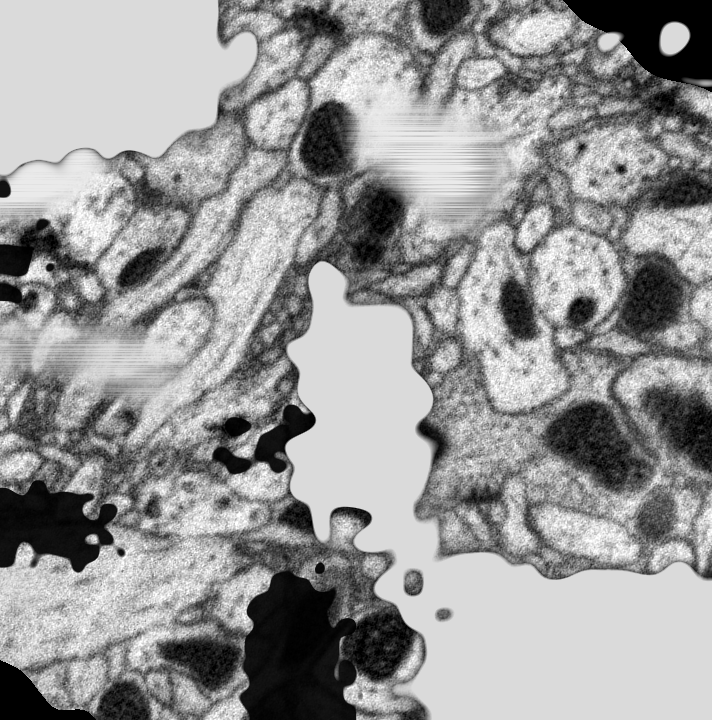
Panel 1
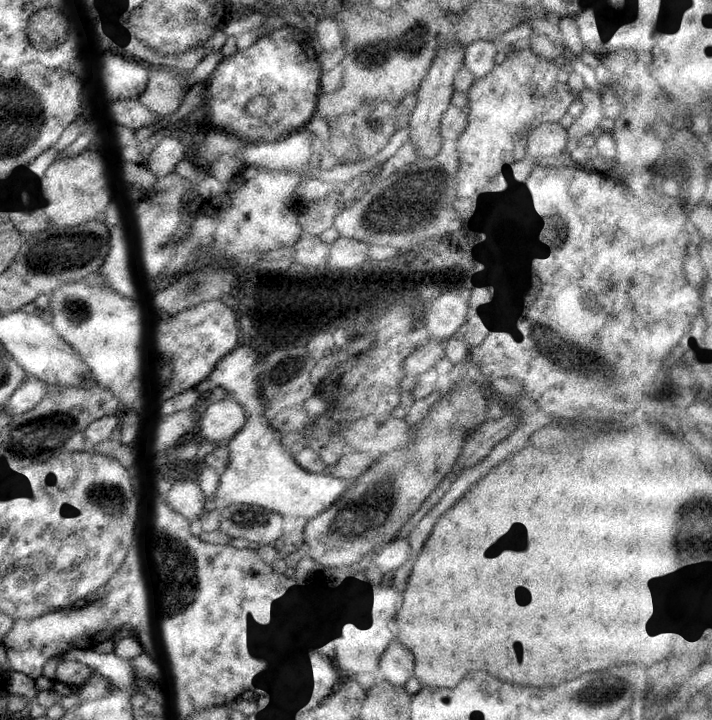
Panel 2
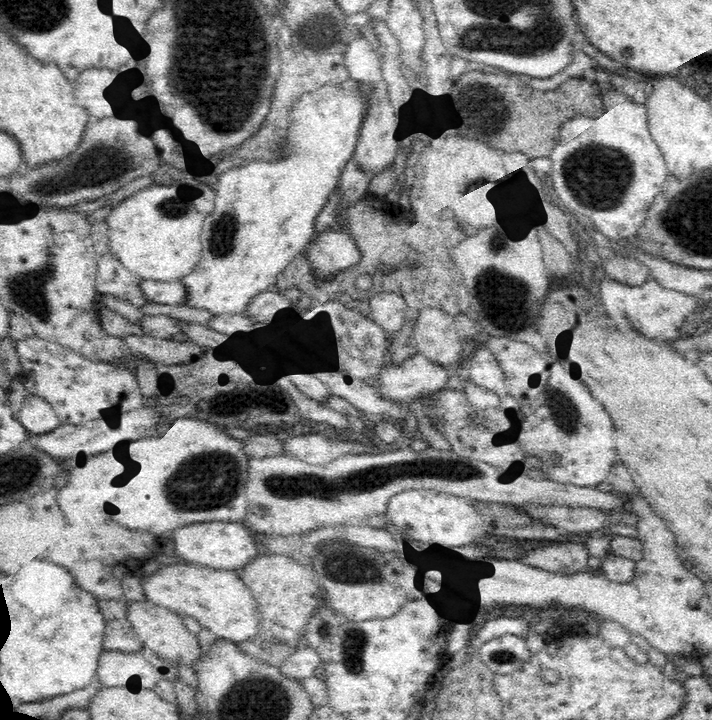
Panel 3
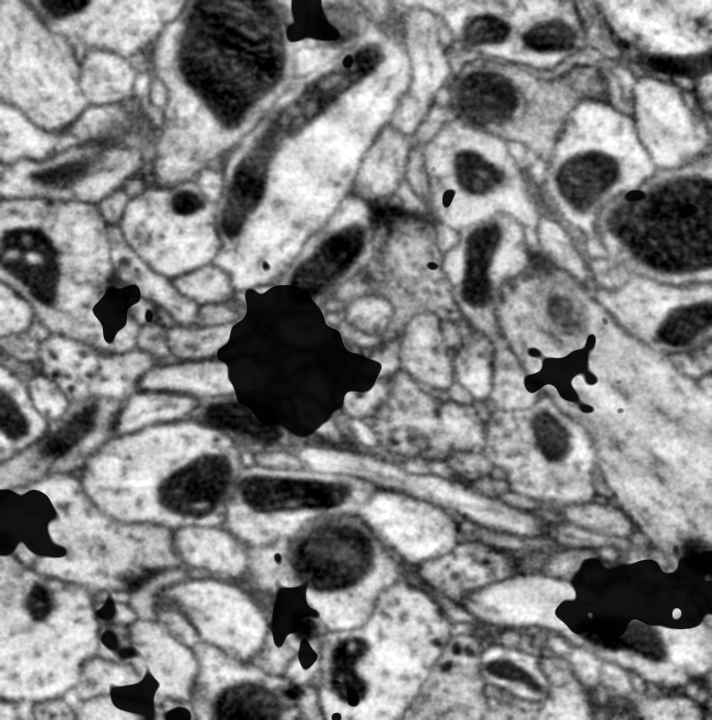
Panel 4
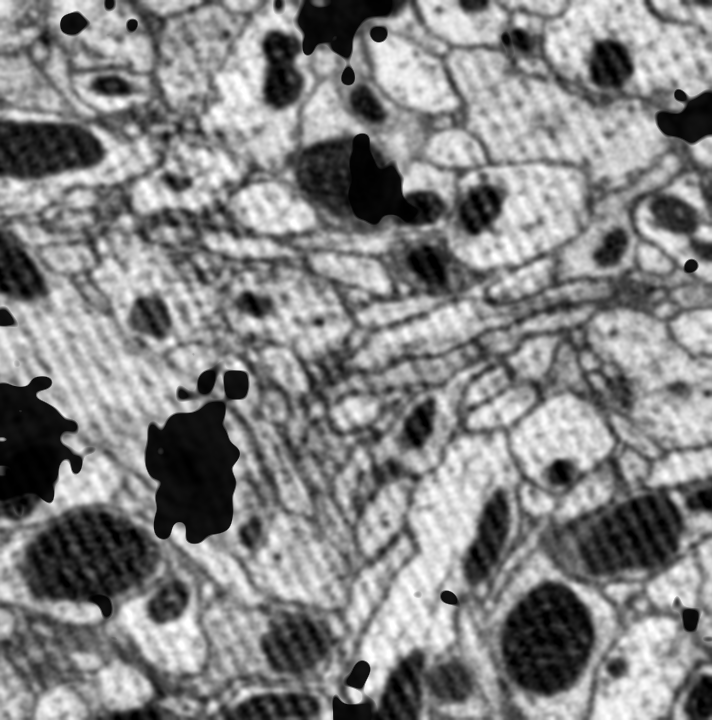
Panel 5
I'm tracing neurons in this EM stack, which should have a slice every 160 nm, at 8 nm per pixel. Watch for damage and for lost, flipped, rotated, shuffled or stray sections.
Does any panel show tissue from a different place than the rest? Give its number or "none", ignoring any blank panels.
2

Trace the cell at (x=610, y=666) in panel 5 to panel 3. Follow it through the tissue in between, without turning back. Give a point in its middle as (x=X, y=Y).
(x=96, y=17)

